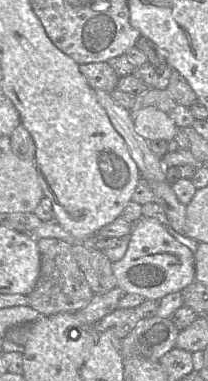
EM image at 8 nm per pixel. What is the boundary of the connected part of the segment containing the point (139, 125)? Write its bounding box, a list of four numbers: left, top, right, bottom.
[132,106,179,141]

